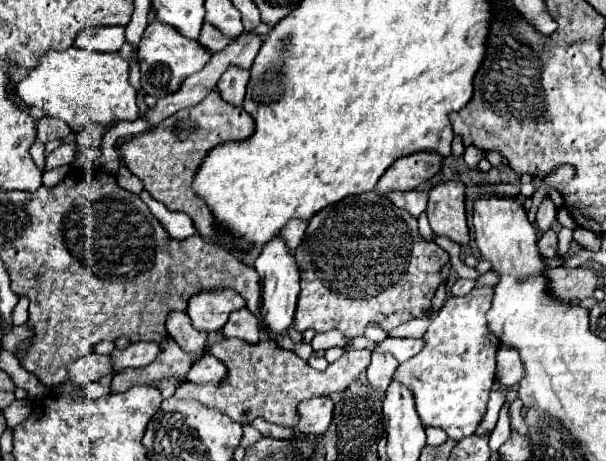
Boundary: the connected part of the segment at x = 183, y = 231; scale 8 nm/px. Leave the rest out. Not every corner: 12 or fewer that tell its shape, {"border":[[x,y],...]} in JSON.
{"border":[[148,191],[140,197],[172,239],[192,237],[194,223],[186,213],[168,211]]}

